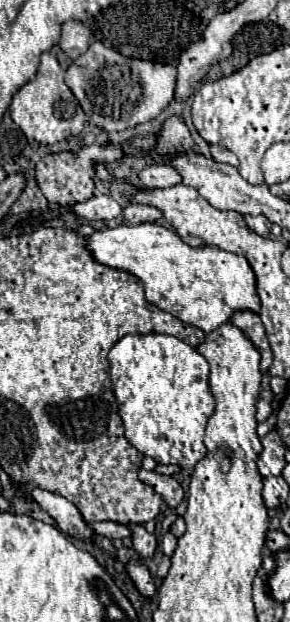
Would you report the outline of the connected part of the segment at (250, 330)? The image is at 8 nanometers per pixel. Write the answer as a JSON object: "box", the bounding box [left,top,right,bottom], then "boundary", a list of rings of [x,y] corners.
{"box":[232,310,274,372],"boundary":[[[238,310],[232,316],[232,324],[236,324],[240,330],[244,330],[244,334],[252,340],[252,344],[258,348],[258,352],[262,356],[260,370],[268,372],[274,356],[272,356],[272,350],[270,350],[270,344],[268,344],[268,338],[266,338],[260,316],[256,312],[252,312],[252,310]]]}

